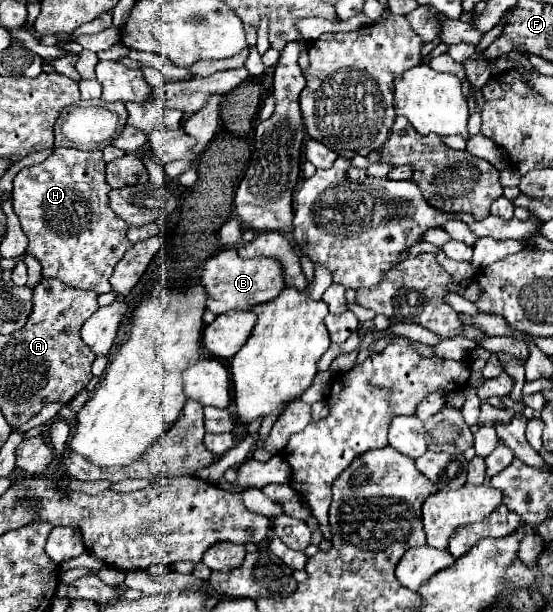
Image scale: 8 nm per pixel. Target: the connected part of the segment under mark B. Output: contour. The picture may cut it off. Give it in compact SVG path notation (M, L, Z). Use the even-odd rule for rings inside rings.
M222 250L220 254L212 256L204 270L202 270L202 284L208 290L206 308L212 310L216 316L224 314L228 310L250 310L256 304L268 302L276 298L284 288L284 276L282 266L272 258L252 258L242 260L236 250Z

